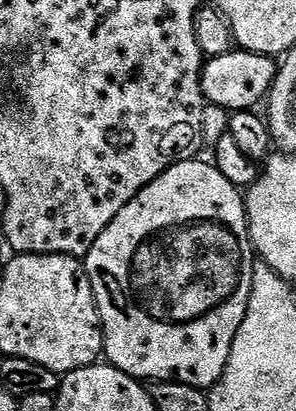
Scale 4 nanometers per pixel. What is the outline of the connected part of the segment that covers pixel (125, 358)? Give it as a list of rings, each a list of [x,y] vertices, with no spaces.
[[[192,157],[174,163],[163,170],[158,177],[137,197],[133,197],[109,221],[105,230],[95,238],[89,253],[85,257],[87,276],[93,289],[95,304],[99,310],[99,323],[103,327],[103,355],[110,366],[121,369],[126,375],[132,375],[140,381],[158,381],[160,383],[184,383],[190,387],[210,389],[218,383],[225,373],[229,353],[233,349],[233,341],[237,337],[237,329],[241,329],[241,321],[245,321],[245,313],[249,309],[249,293],[253,281],[253,269],[257,256],[251,245],[251,235],[247,231],[247,209],[240,188],[231,184],[215,167],[214,162],[202,163],[202,158]]]

